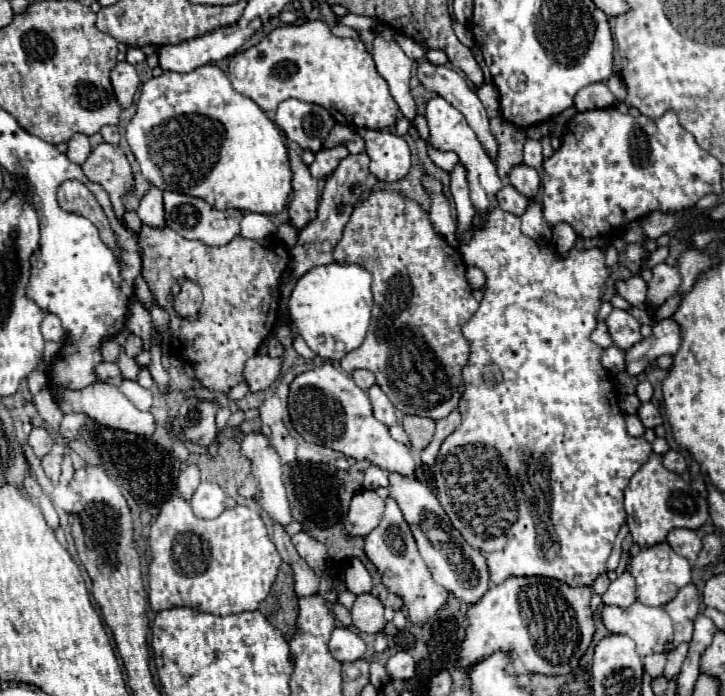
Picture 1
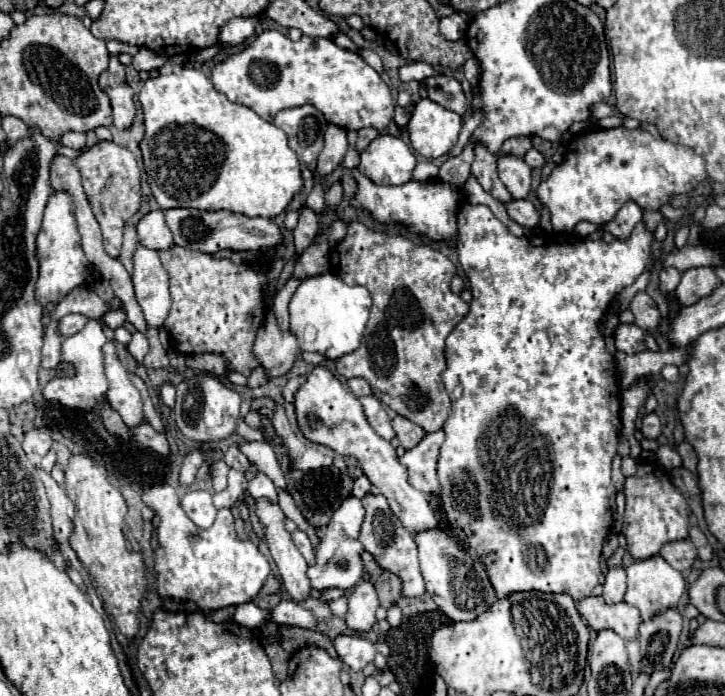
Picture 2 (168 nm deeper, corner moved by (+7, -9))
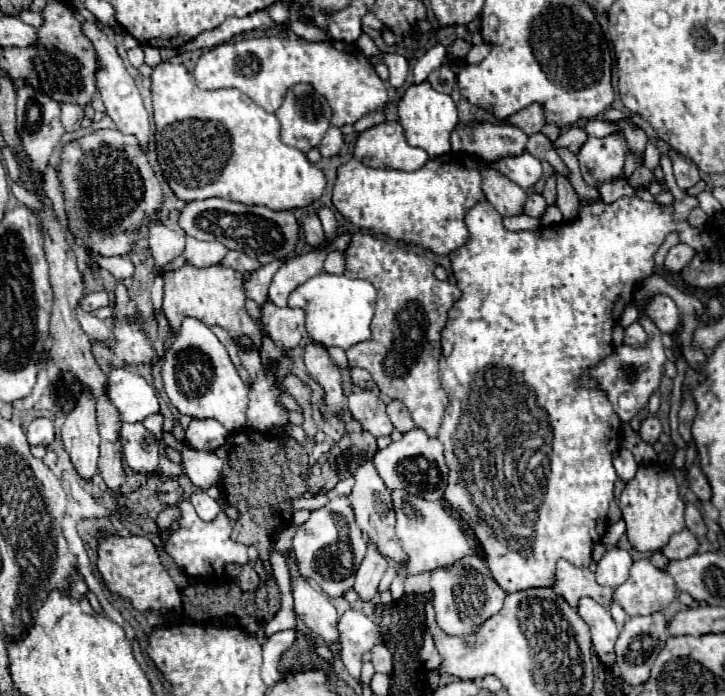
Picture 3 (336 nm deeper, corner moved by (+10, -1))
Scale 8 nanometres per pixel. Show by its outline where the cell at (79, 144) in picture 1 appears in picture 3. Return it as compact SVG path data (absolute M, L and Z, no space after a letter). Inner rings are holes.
M62 104L62 114L60 114L60 120L62 120L62 126L64 130L68 132L74 132L80 128L80 122L84 118L84 110L80 104Z

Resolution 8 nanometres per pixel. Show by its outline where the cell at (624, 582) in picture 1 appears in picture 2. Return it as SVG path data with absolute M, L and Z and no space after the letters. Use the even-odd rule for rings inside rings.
M623 566L609 568L609 574L607 574L605 584L603 584L603 600L605 600L607 604L623 602L623 596L625 596L625 582L627 582L627 576L625 576Z

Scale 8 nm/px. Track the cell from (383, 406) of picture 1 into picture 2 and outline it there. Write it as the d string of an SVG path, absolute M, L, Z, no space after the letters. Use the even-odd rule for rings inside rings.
M363 396L359 398L359 402L363 404L363 410L365 410L365 416L369 420L369 424L373 426L373 430L383 436L385 440L391 440L395 436L393 428L391 428L391 418L389 414L385 412L383 404L375 398L375 396Z

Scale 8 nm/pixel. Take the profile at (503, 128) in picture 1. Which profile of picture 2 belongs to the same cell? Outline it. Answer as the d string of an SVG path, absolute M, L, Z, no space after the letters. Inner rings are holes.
M519 136L519 138L509 138L507 142L503 142L501 146L501 154L503 156L515 156L515 158L523 158L525 152L531 148L531 140L527 136Z

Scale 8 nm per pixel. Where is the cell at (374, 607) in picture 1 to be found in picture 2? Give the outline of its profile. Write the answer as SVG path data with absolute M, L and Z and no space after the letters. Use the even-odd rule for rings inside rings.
M363 580L355 586L355 590L349 594L349 610L345 614L345 622L353 632L369 632L373 628L375 612L379 608L377 592L371 586L371 582Z

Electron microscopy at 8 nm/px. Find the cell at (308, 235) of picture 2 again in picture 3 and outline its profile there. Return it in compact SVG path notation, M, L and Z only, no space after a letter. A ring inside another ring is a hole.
M306 216L302 230L304 230L306 242L312 248L318 248L318 246L322 246L326 242L326 236L324 236L324 230L322 230L322 224L320 224L318 216Z

